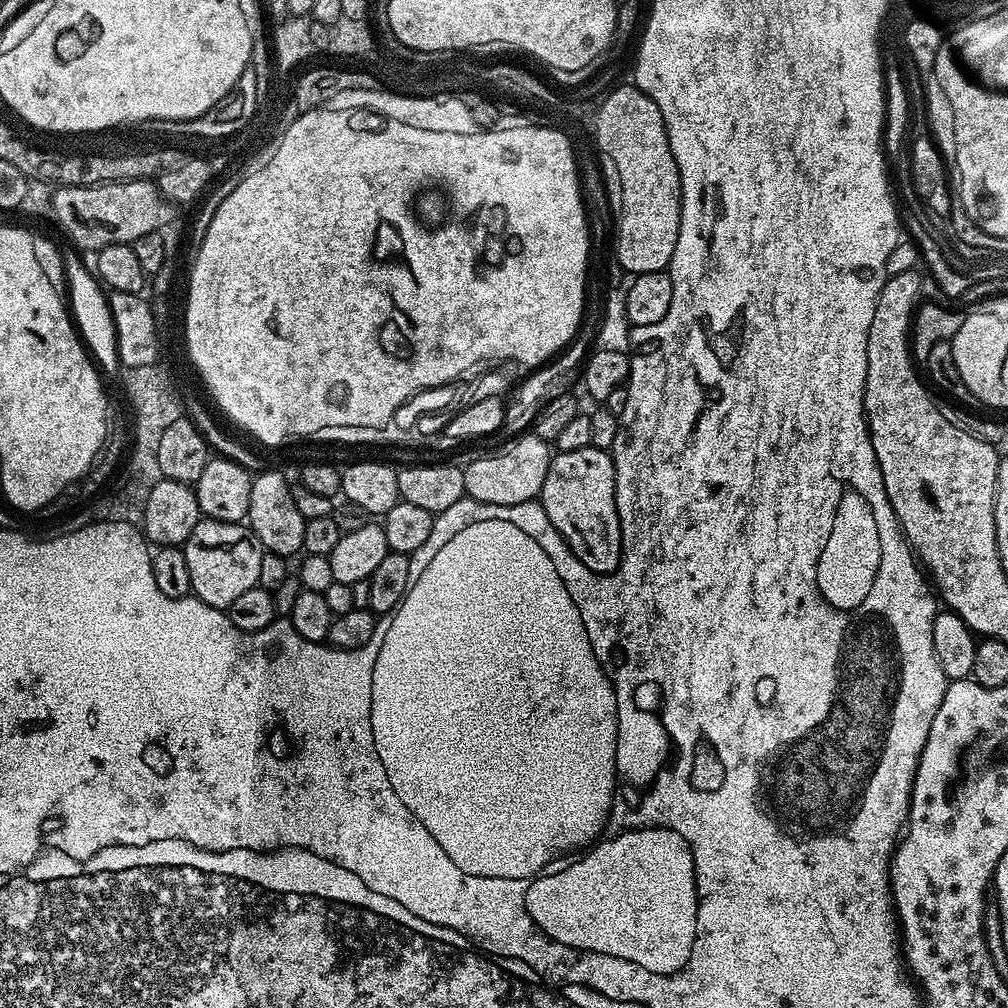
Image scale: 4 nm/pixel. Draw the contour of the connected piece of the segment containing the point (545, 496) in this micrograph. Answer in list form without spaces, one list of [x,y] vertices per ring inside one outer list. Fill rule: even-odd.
[[[591,446],[582,450],[556,452],[549,459],[546,470],[546,482],[542,482],[542,490],[538,497],[544,508],[546,518],[558,530],[558,534],[591,572],[607,574],[616,571],[620,564],[620,519],[616,509],[616,465],[612,457],[603,448]]]

